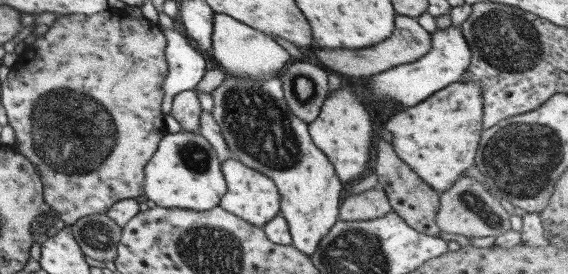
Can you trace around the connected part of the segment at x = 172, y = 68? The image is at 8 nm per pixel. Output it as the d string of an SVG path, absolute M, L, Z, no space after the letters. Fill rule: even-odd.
M160 27L159 31L165 38L165 59L167 64L167 76L162 82L163 99L161 111L169 114L171 100L174 94L184 90L194 90L200 79L204 77L206 62L196 52L196 49L188 45L186 37L180 35L174 29Z

